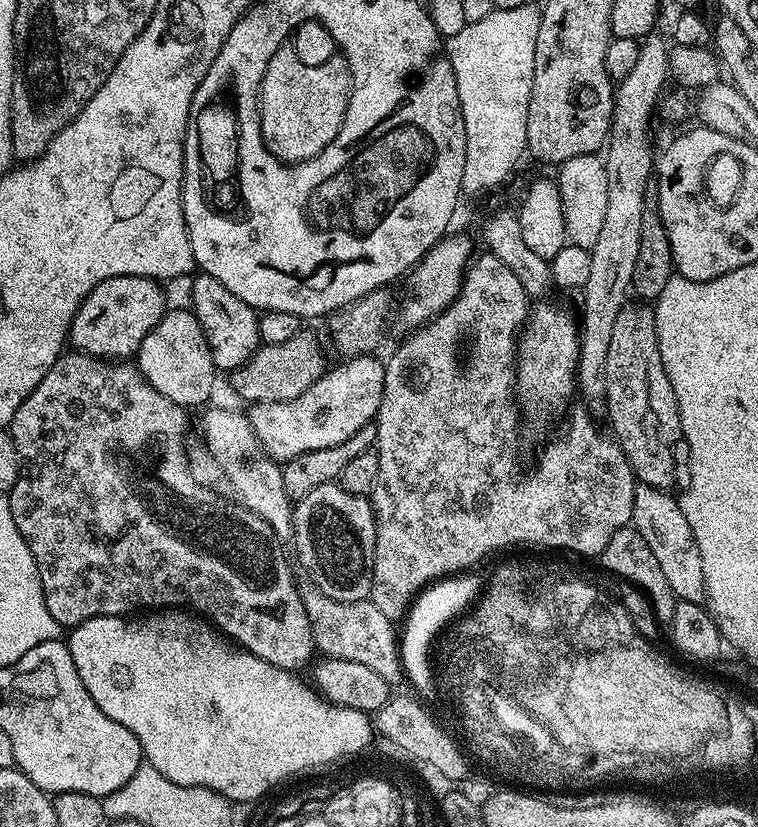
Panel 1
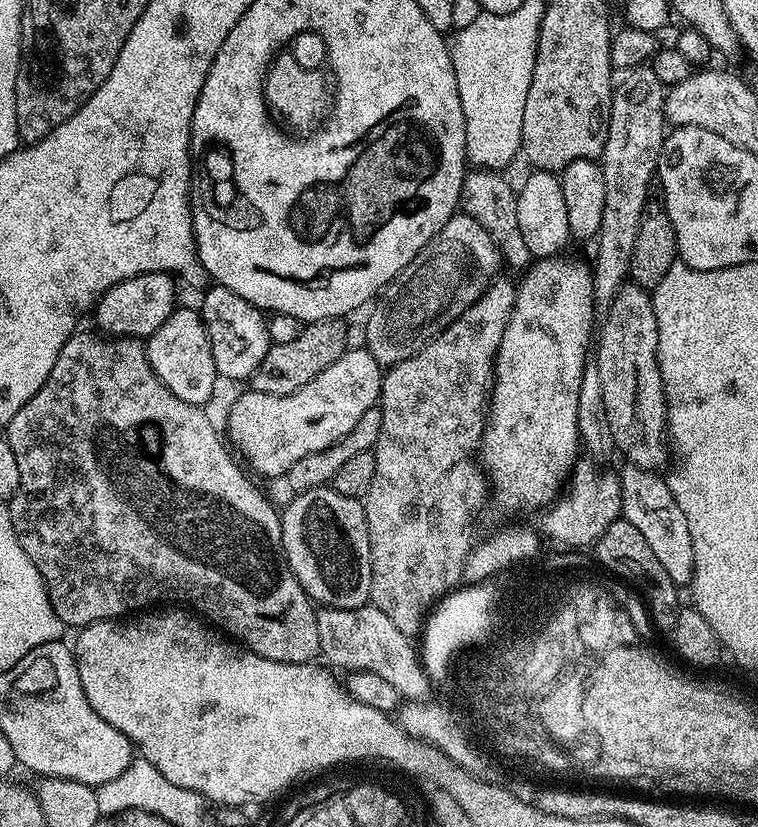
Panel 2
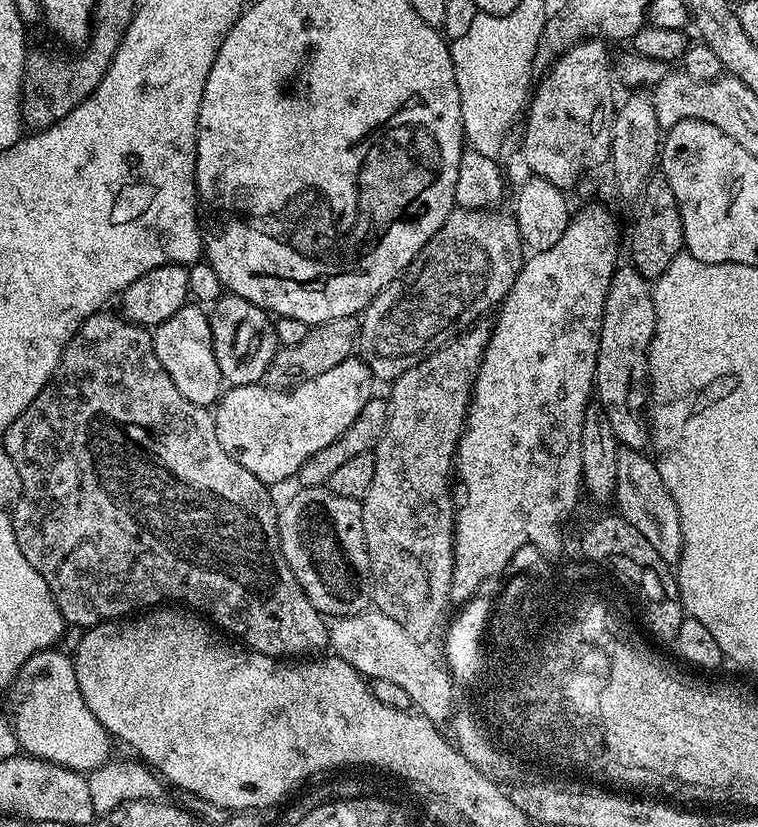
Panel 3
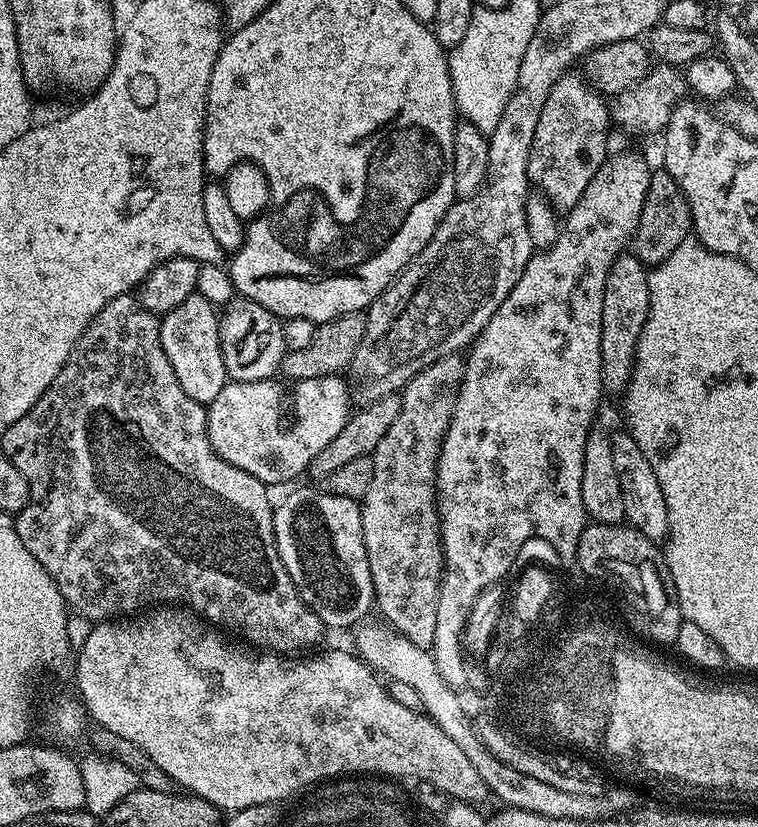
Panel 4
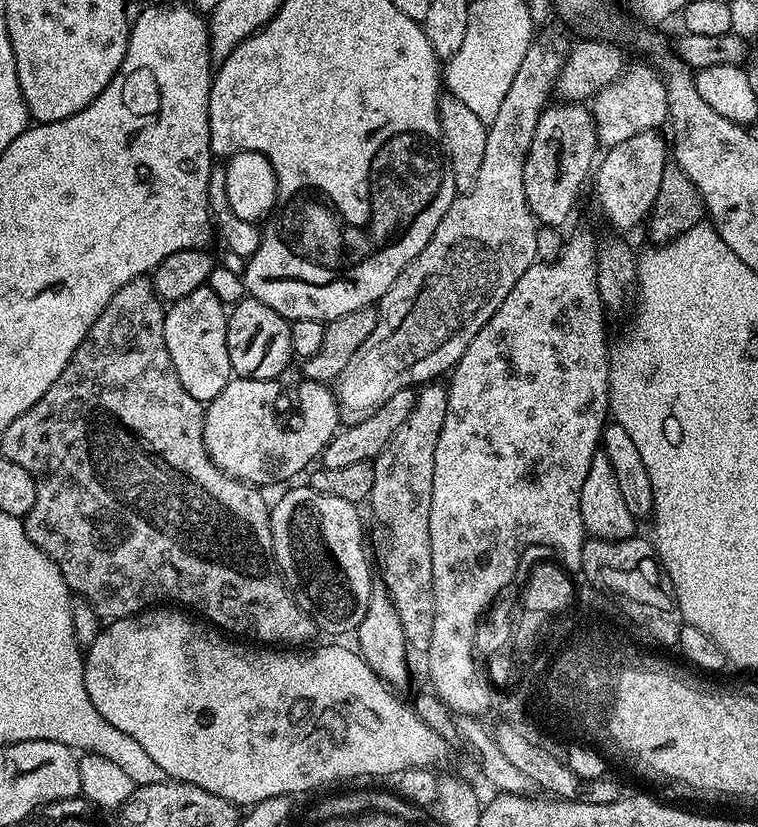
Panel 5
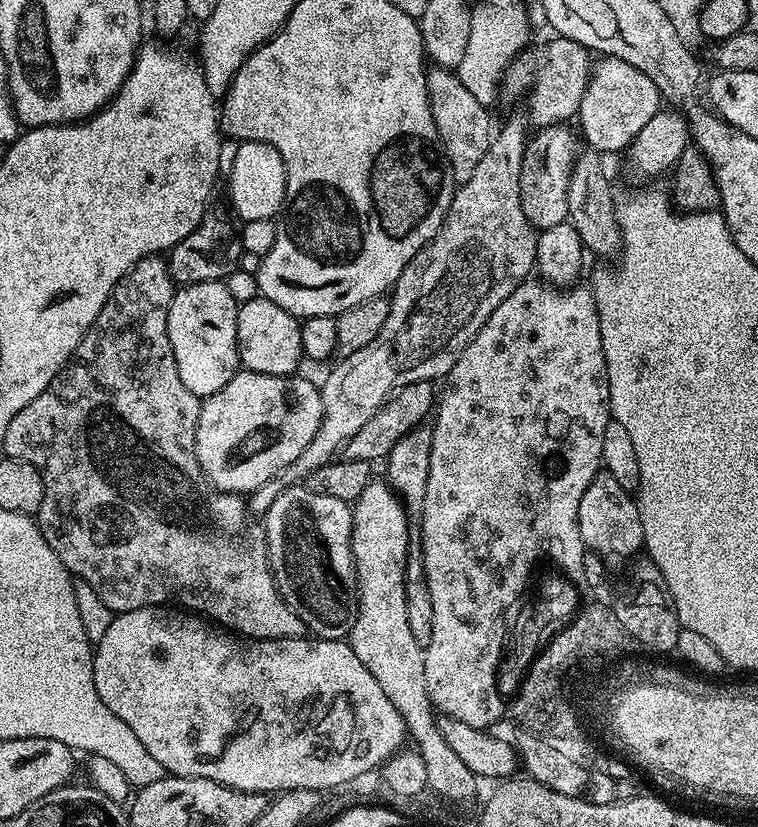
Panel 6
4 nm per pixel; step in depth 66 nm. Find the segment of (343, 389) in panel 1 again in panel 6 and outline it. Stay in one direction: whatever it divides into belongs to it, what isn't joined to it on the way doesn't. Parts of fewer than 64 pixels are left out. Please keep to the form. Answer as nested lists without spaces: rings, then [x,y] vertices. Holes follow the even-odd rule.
[[[247,370],[237,371],[236,377],[222,390],[207,397],[201,403],[196,427],[196,457],[204,468],[204,474],[213,485],[223,486],[237,494],[251,494],[255,488],[280,475],[289,468],[306,446],[318,434],[318,426],[324,417],[324,407],[319,387],[308,380],[296,380],[295,375],[271,376]]]

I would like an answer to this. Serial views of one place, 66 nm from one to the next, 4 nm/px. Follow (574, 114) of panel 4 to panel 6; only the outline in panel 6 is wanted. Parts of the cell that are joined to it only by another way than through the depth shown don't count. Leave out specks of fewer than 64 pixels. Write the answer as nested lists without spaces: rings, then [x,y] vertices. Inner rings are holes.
[[[563,123],[541,127],[537,132],[540,133],[537,136],[535,133],[524,147],[520,175],[520,202],[522,214],[526,216],[528,223],[533,229],[543,230],[567,221],[566,186],[570,182],[572,162],[578,155],[578,147],[576,148],[578,136]]]

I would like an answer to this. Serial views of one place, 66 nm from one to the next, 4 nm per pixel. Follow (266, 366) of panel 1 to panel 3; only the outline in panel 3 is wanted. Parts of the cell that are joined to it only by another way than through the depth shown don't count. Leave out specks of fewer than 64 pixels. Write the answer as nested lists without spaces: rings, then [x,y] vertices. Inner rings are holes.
[[[355,316],[334,318],[330,322],[309,327],[306,338],[298,342],[298,346],[277,347],[274,358],[266,370],[263,383],[269,388],[291,390],[302,382],[310,382],[318,378],[318,374],[326,374],[338,362],[346,362],[357,351],[360,339],[360,320]]]

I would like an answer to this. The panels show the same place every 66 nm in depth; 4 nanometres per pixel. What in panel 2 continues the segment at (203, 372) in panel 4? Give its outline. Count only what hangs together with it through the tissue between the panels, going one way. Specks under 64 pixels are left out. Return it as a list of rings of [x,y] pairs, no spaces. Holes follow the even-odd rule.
[[[177,307],[176,311],[158,326],[153,336],[147,337],[148,361],[158,374],[158,378],[170,390],[170,394],[178,394],[182,402],[207,405],[212,391],[216,388],[218,377],[214,366],[214,354],[210,346],[210,338],[206,334],[204,319],[195,307]]]

